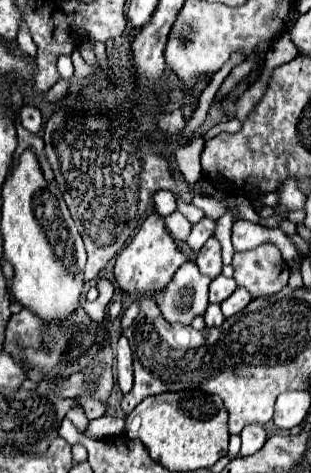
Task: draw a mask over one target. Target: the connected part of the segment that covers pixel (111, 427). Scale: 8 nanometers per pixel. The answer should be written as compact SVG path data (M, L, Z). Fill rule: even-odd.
M103 415L95 421L89 421L89 425L85 427L85 433L89 433L95 439L107 439L107 437L113 437L113 435L121 433L123 425L125 425L123 419L113 419L113 417Z

